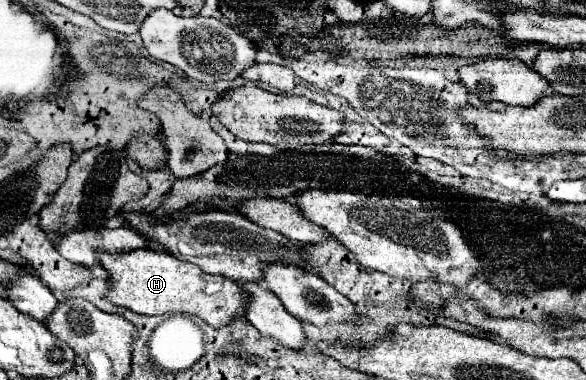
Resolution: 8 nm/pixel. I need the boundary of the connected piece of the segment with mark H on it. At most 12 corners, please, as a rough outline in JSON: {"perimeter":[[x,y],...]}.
{"perimeter":[[164,250],[98,252],[106,300],[136,314],[186,312],[210,326],[246,294]]}

